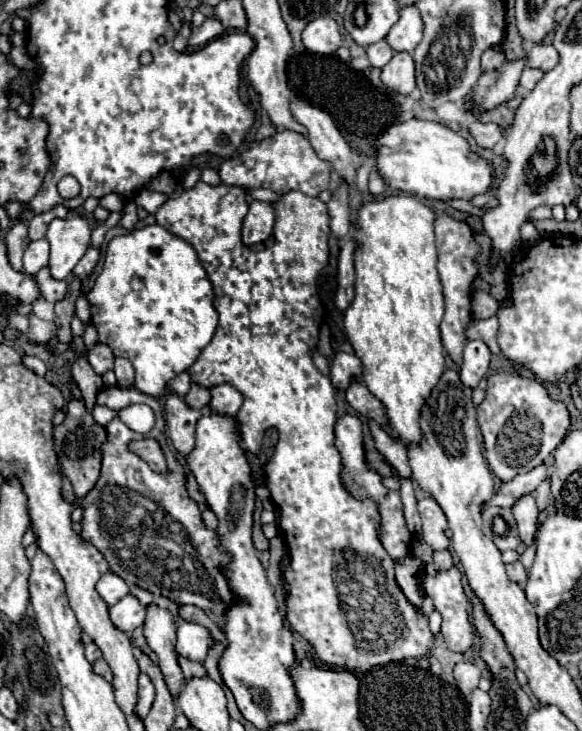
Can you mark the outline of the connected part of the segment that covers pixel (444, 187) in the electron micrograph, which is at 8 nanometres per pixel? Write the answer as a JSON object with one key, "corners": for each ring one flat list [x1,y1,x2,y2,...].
{"corners":[[407,120,391,124,375,138,377,170,385,184,393,190,415,194,421,198,453,200,473,198,491,190,491,164,469,150,465,138,451,128,427,120]]}

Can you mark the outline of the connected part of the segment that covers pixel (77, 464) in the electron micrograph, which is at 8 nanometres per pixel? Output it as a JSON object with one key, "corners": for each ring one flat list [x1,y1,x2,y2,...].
{"corners":[[71,400,65,408,65,420,59,426,53,426,53,440,63,474,69,478,75,496,83,498,99,478,99,448,105,440,105,428,95,424,93,416,85,410,83,402]]}

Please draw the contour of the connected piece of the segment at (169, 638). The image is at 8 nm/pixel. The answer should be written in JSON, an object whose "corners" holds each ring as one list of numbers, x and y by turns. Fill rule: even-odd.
{"corners":[[157,604,145,606,147,616,143,624,143,634,149,644,149,648,159,656,159,668,165,676,165,682,173,696,179,696,179,690,183,688,183,674,177,664,177,652,175,652,175,628,173,614,165,608,159,608]]}

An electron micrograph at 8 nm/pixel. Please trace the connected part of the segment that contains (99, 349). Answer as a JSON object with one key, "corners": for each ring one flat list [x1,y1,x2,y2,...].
{"corners":[[97,342,91,350,87,350,87,360,89,360,91,368,93,368,97,374,103,374,103,372,107,372,107,370,113,368,115,356,113,356,113,352,111,352,109,346]]}

